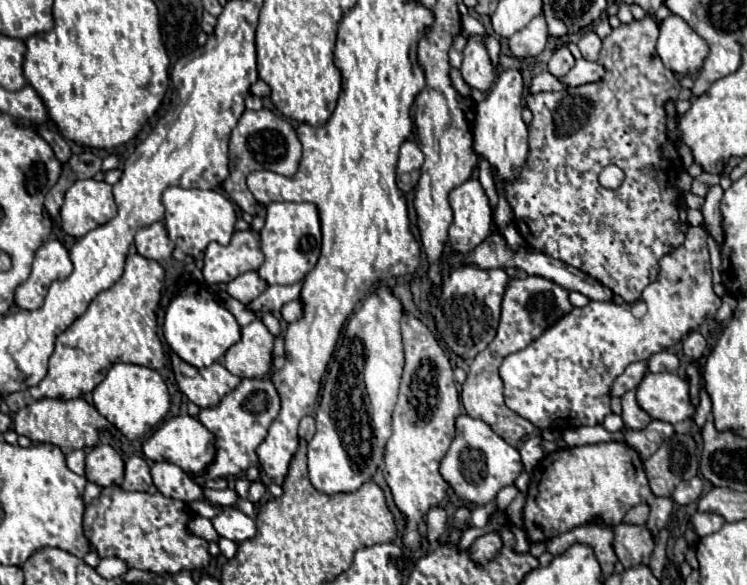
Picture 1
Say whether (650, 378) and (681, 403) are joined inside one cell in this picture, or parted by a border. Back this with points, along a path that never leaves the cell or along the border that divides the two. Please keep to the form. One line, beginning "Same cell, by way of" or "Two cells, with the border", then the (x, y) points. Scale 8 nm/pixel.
Same cell, by way of (655, 391), (680, 404)

